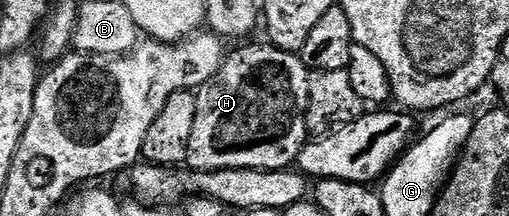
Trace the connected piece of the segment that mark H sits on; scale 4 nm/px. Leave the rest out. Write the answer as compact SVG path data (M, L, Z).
M262 42L262 44L249 44L246 43L244 46L246 48L241 48L238 52L230 51L225 57L225 63L221 65L219 71L217 71L207 83L202 84L200 88L196 89L195 95L197 98L197 113L195 114L195 126L191 130L191 142L189 143L189 149L187 150L187 164L190 169L196 170L198 172L210 172L211 170L227 170L228 168L250 168L251 170L283 170L284 168L292 169L296 165L299 154L305 149L307 143L307 133L309 127L305 121L305 109L309 107L309 73L310 69L305 67L303 61L301 61L300 55L294 54L292 52L284 52L278 48L273 47L272 44L268 42Z

